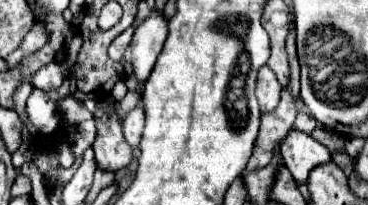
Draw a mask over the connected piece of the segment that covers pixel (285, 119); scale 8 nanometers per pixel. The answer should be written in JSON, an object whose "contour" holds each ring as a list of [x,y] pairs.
{"contour":[[[291,23],[291,33],[287,37],[287,55],[289,55],[289,65],[291,65],[291,85],[289,85],[289,89],[283,89],[279,107],[271,113],[261,115],[261,129],[259,129],[255,153],[249,159],[249,165],[245,171],[265,167],[273,157],[273,149],[293,129],[293,121],[297,115],[295,99],[299,97],[299,73],[301,73],[297,49],[295,49],[295,23]]]}

